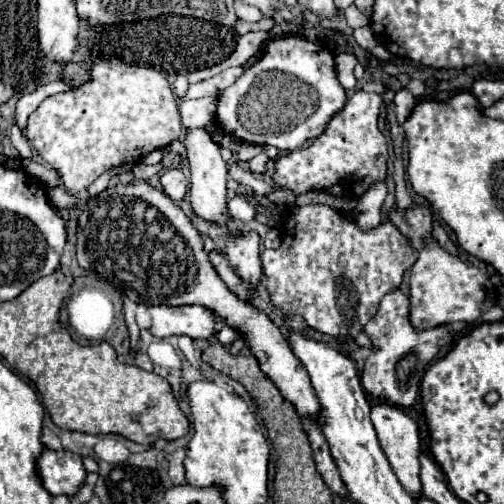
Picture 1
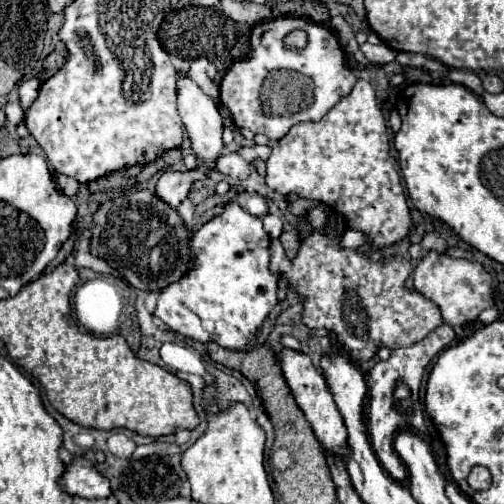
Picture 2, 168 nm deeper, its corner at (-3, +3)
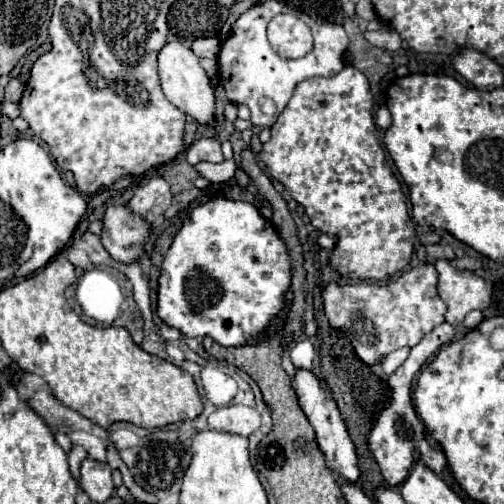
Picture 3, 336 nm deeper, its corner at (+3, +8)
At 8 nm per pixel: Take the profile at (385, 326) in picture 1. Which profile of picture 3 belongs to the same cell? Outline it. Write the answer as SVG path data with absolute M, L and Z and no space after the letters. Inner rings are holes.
M443 322L439 324L437 328L433 328L429 334L423 336L423 340L411 348L411 354L409 358L387 378L387 386L389 386L389 402L383 410L379 410L375 414L375 420L373 420L373 426L371 426L371 432L369 432L369 450L373 452L379 468L381 468L381 474L385 478L385 482L389 486L399 486L407 474L409 474L409 468L415 460L415 452L419 454L417 458L423 460L433 472L441 474L443 466L445 466L445 456L443 452L433 452L429 440L427 440L427 432L425 432L425 426L423 422L419 420L415 408L413 408L413 402L411 402L411 380L413 376L421 370L421 366L427 362L429 356L433 356L441 346L449 344L455 336L455 330L451 324Z

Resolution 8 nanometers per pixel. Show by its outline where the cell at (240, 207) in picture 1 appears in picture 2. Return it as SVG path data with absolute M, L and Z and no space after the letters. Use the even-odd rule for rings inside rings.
M229 203L221 215L207 221L193 235L193 269L161 291L155 315L165 321L171 331L181 333L193 341L215 341L225 349L243 349L255 337L257 329L271 313L271 309L277 305L277 275L269 269L269 243L271 237L263 229L261 219L247 213L241 205Z

